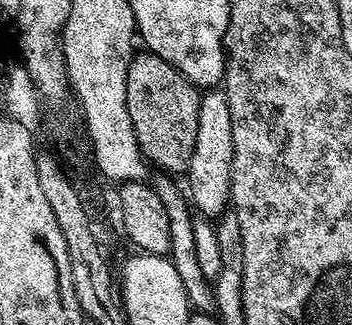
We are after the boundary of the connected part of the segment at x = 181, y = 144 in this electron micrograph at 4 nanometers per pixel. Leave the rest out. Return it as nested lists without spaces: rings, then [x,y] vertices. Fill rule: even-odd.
[[[147,49],[141,52],[141,55],[140,52],[133,54],[126,77],[126,108],[133,122],[134,133],[137,135],[137,145],[144,159],[153,168],[161,167],[158,169],[164,173],[187,172],[190,157],[194,153],[194,141],[198,141],[198,105],[201,92],[182,72],[174,69],[170,61],[162,61],[162,57]]]

